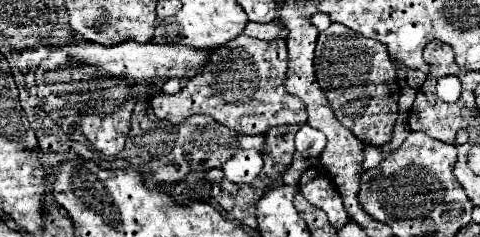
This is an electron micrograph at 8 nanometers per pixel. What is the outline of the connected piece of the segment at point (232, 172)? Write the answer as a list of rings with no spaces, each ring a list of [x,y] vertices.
[[[237,151],[221,169],[225,179],[233,183],[251,183],[263,167],[263,157],[257,151]]]

